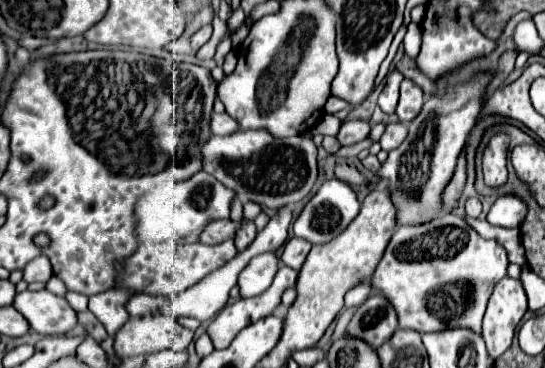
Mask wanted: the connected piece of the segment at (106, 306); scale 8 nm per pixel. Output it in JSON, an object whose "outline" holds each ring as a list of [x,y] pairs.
{"outline":[[[107,290],[103,294],[95,294],[89,298],[89,310],[95,314],[109,336],[115,336],[117,330],[129,320],[125,312],[125,294],[117,294],[117,290]]]}

